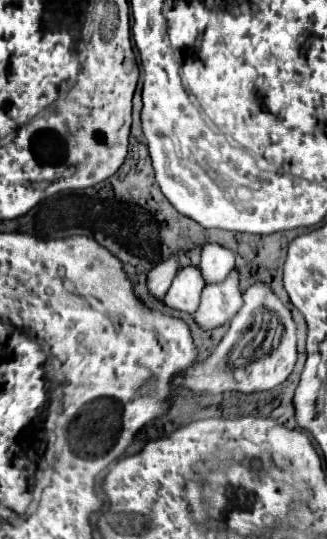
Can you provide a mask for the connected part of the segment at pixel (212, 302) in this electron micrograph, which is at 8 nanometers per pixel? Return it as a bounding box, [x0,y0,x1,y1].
[193,268,243,330]

